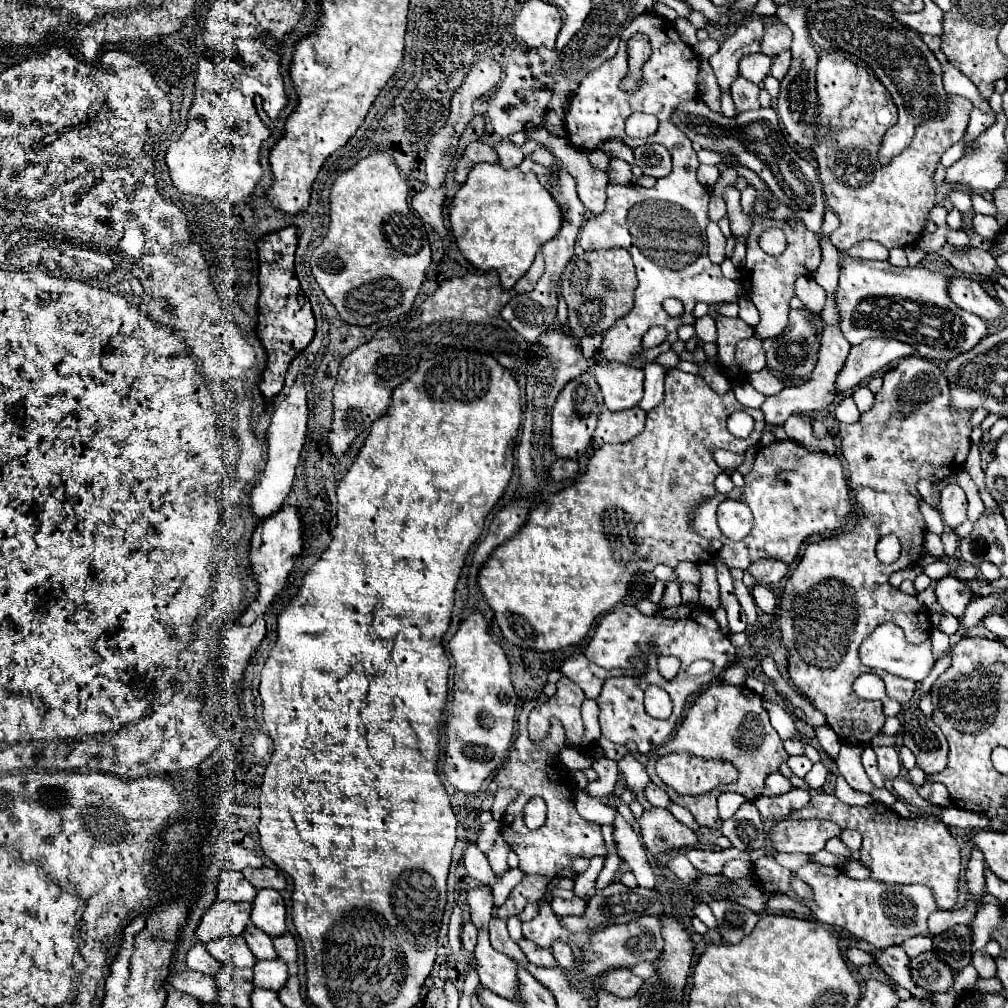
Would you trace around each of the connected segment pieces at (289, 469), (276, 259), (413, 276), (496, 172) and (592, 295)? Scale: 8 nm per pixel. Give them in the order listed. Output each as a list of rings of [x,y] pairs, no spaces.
[[[294,382],[294,386],[290,388],[290,394],[284,398],[284,402],[280,402],[280,406],[274,408],[272,422],[270,422],[270,428],[268,428],[268,434],[266,434],[268,462],[266,462],[266,468],[264,468],[260,480],[256,482],[256,486],[252,490],[252,498],[250,498],[252,512],[254,512],[256,518],[266,518],[268,514],[274,514],[286,502],[288,492],[292,488],[294,472],[296,472],[296,466],[300,462],[300,454],[302,454],[302,448],[304,448],[306,424],[308,424],[306,388],[304,388],[302,382]]]
[[[286,226],[278,232],[270,232],[262,240],[258,240],[256,246],[258,246],[258,258],[260,258],[260,300],[258,300],[258,330],[256,332],[258,332],[258,338],[268,352],[268,396],[264,396],[264,398],[270,400],[272,396],[276,396],[282,390],[284,374],[286,374],[286,368],[290,366],[292,358],[298,356],[312,342],[316,322],[314,322],[310,302],[302,294],[300,282],[294,274],[294,252],[298,246],[298,228]]]
[[[372,152],[368,158],[362,158],[350,172],[340,174],[330,190],[330,228],[322,244],[312,252],[310,268],[340,318],[348,324],[370,326],[380,320],[396,318],[410,310],[420,292],[432,262],[432,252],[424,224],[408,208],[408,192],[410,186],[400,176],[400,168],[388,152]]]
[[[476,164],[468,172],[468,180],[462,184],[462,188],[456,192],[452,206],[450,206],[450,228],[454,232],[456,244],[462,250],[462,254],[480,270],[498,270],[500,282],[504,290],[510,290],[516,280],[520,280],[528,268],[534,262],[536,252],[554,238],[564,222],[562,206],[556,202],[556,198],[538,182],[534,172],[520,172],[520,168],[508,168],[504,170],[500,164]]]
[[[592,250],[592,252],[582,252],[578,256],[574,256],[566,270],[562,272],[562,298],[568,304],[568,330],[572,334],[572,338],[576,340],[576,344],[584,338],[584,336],[596,336],[596,334],[604,334],[608,328],[612,328],[616,324],[616,320],[624,318],[632,306],[634,306],[634,290],[638,286],[636,280],[636,270],[632,264],[632,258],[626,250]]]

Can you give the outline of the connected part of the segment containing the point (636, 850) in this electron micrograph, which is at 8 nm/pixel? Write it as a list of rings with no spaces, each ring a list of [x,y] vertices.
[[[618,816],[612,826],[616,828],[616,844],[620,846],[620,858],[628,862],[630,870],[638,880],[638,886],[644,886],[644,888],[656,886],[656,874],[648,862],[646,848],[640,836],[634,832],[630,824],[624,822],[622,816]]]

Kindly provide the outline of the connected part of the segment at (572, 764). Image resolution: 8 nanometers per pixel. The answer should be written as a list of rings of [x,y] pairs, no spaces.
[[[564,748],[560,752],[560,760],[568,770],[584,770],[592,764],[592,758],[588,754],[580,754],[578,750],[572,750],[572,748]]]

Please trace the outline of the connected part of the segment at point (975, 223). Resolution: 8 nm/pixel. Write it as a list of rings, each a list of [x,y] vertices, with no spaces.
[[[974,214],[972,218],[972,228],[976,234],[984,236],[984,238],[996,238],[998,234],[998,222],[992,216],[982,216],[982,214]]]

